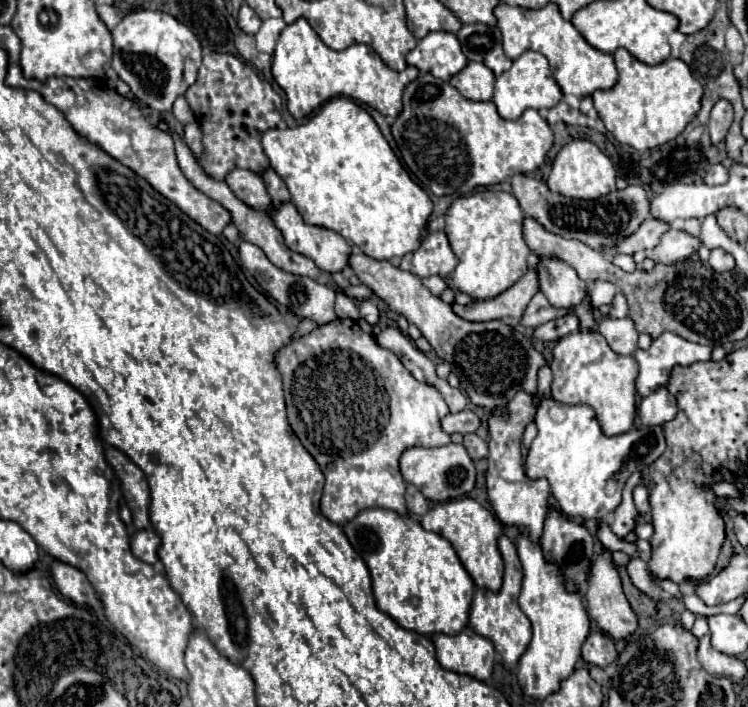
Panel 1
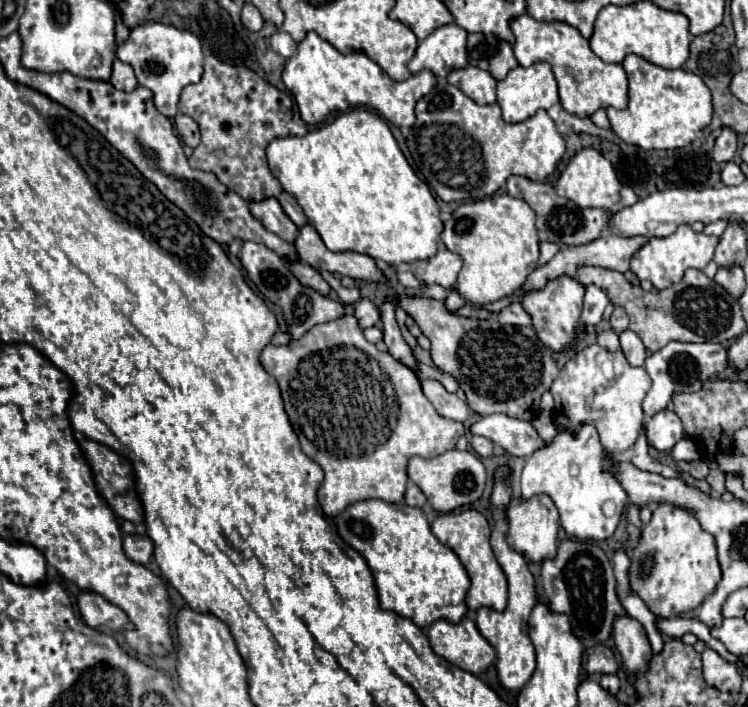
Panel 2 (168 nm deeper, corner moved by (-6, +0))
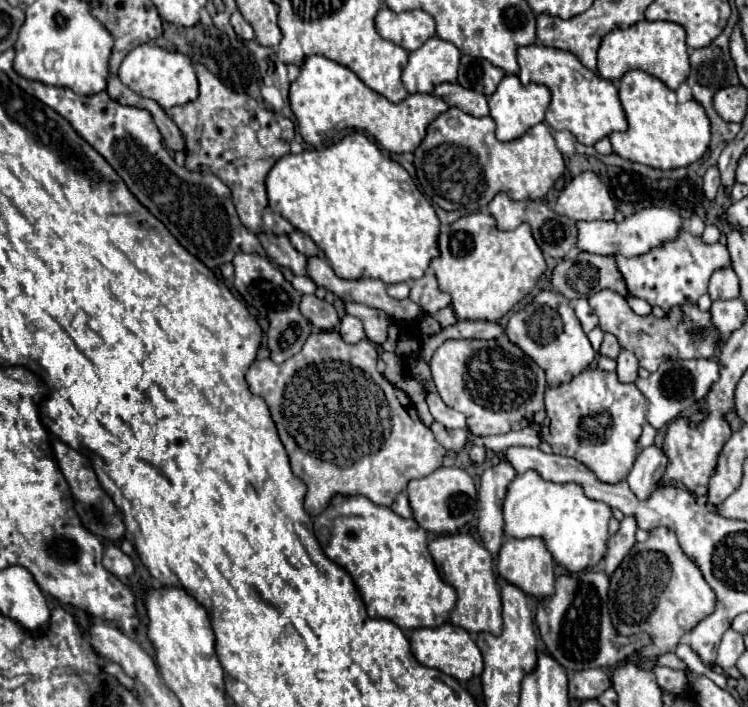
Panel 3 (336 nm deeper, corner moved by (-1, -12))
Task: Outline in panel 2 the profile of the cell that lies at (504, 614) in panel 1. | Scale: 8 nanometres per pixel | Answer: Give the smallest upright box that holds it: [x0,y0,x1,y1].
[474,468,536,690]

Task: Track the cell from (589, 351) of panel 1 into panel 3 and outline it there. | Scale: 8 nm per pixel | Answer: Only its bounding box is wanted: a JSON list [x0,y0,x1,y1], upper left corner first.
[541,368,647,484]

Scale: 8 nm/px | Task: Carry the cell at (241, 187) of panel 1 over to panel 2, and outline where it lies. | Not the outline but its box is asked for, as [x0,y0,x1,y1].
[248,198,298,242]

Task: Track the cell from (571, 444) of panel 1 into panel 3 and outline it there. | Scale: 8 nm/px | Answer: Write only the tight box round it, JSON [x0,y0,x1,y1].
[503,470,611,574]

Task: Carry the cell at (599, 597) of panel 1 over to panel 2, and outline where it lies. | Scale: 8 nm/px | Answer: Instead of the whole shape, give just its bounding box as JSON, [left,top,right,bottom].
[612,614,652,672]

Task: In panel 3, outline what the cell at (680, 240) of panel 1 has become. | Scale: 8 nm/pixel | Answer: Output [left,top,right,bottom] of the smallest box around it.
[615,230,731,312]

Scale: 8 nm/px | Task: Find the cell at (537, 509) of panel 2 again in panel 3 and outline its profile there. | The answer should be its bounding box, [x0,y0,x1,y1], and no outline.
[497,538,555,598]

